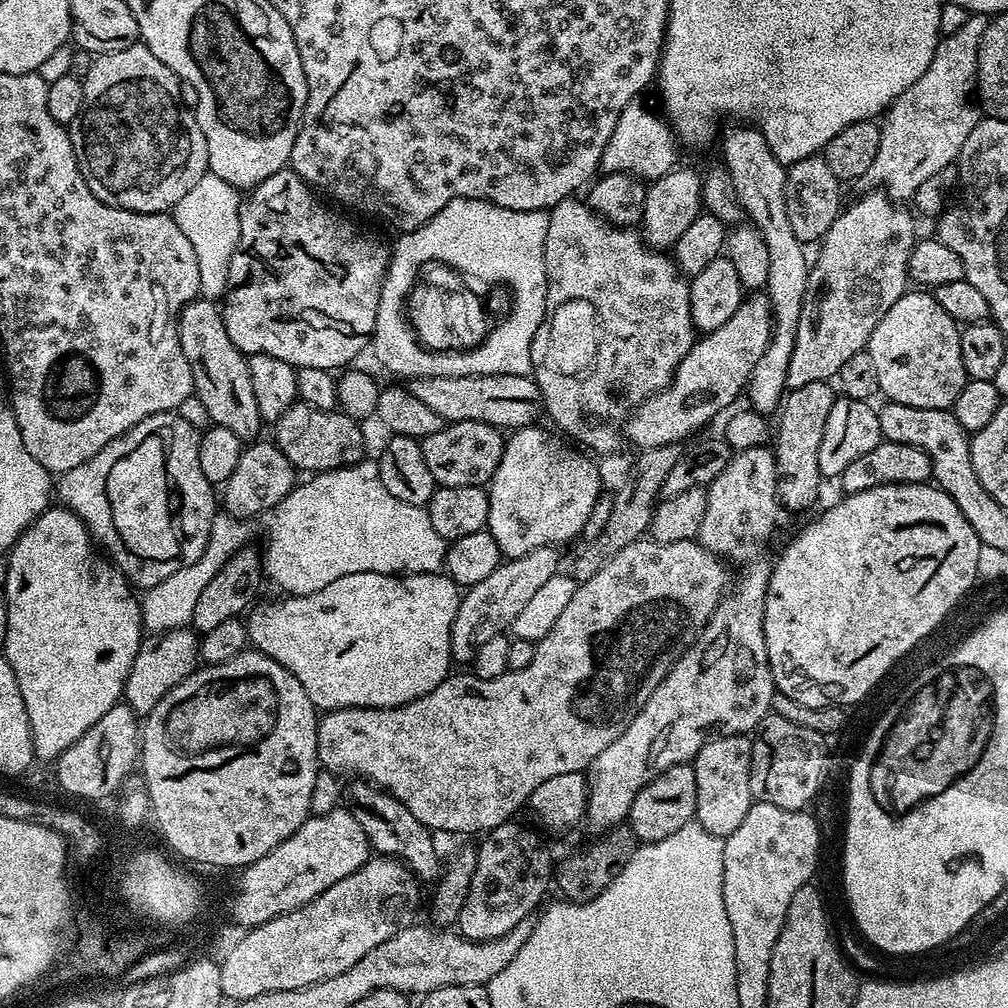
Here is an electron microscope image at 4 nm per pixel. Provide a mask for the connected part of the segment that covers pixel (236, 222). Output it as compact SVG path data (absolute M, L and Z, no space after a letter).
M206 174L171 209L170 215L178 230L182 230L182 234L186 234L186 239L190 241L190 246L194 246L194 254L198 257L200 296L205 300L219 301L230 287L230 258L240 237L241 207L241 189L230 186L226 178Z

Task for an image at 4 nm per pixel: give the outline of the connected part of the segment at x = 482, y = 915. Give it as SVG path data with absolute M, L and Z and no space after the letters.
M509 822L492 829L483 837L484 842L477 847L478 860L471 878L469 894L456 923L459 933L468 940L488 941L505 936L541 907L540 902L550 886L551 878L553 881L552 854L540 838L542 836L535 829L532 831L516 823Z

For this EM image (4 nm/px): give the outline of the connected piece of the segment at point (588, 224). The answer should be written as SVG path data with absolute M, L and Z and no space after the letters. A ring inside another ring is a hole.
M569 198L558 202L548 212L546 242L544 243L546 286L548 287L546 290L546 314L542 326L538 326L538 334L534 334L530 375L540 391L543 411L561 428L559 431L565 437L577 436L578 439L585 440L588 444L596 443L597 450L604 452L607 448L612 448L616 444L616 428L612 424L623 425L628 417L636 411L636 407L641 402L650 399L655 392L661 392L672 381L672 375L676 373L676 367L682 362L682 358L686 358L686 354L692 349L692 345L696 343L698 333L690 318L689 281L682 275L675 259L663 251L648 247L643 235L631 227L613 226L609 232L602 230L600 223L604 221L604 217L592 211L583 199L576 199L580 198ZM570 294L576 294L578 298L596 296L596 298L608 298L608 300L568 300Z

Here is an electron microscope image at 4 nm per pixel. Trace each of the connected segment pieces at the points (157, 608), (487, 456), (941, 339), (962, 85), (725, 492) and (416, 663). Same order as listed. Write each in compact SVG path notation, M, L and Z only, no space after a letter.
M217 511L216 517L210 526L210 538L206 542L206 550L202 550L202 558L182 570L174 570L170 578L147 589L140 600L140 618L143 627L149 633L159 634L169 632L172 628L182 628L192 623L194 602L198 602L198 594L218 574L218 570L232 555L245 547L248 536L247 523L241 522L237 517L228 515L227 512Z
M448 422L438 434L430 434L420 440L422 455L426 458L426 466L430 466L430 474L434 474L437 485L446 486L481 486L491 481L494 470L498 470L498 462L504 453L505 433L501 429L490 426L486 422Z
M909 290L904 293L890 310L874 326L874 334L868 339L867 352L874 361L878 373L878 386L881 393L891 403L918 406L919 408L946 408L951 409L952 403L962 394L964 385L969 378L962 366L962 346L960 345L960 328L955 320L938 306L935 295L924 290Z
M984 14L969 15L966 23L954 30L954 34L944 36L934 50L934 58L930 58L930 66L926 66L926 74L922 74L918 82L911 84L893 104L888 105L880 124L878 154L874 154L874 162L870 162L870 170L866 170L862 181L865 189L887 190L897 201L908 202L927 185L930 178L934 178L934 174L953 167L959 161L962 146L966 146L966 138L970 138L970 130L974 130L978 119L978 104L974 99L978 46L982 42L982 34L986 34L988 21L989 17Z
M754 447L750 449L742 449L737 451L731 462L726 466L726 470L722 470L722 474L718 474L718 478L714 478L714 482L709 484L707 489L708 501L706 502L706 518L702 518L702 526L700 527L700 535L698 542L706 550L710 550L714 555L720 557L721 560L729 565L740 567L740 581L725 595L719 606L714 610L714 614L708 619L708 624L702 631L700 636L693 643L691 648L680 657L674 667L666 674L666 678L662 678L662 682L658 686L658 690L654 690L654 694L650 694L650 698L646 702L646 706L642 706L642 710L638 710L638 714L634 718L634 722L630 722L630 726L626 726L626 730L622 730L622 734L618 734L618 738L614 738L614 742L610 742L610 746L606 746L606 750L602 750L602 754L598 754L598 758L594 758L592 767L587 769L587 819L593 820L600 827L600 830L609 830L617 825L623 825L628 819L628 811L634 802L634 798L638 790L642 790L642 786L646 786L654 778L658 778L658 774L662 774L666 770L670 770L670 766L678 766L679 764L687 764L695 760L698 750L702 750L702 746L709 740L717 736L742 736L755 732L756 728L762 722L762 718L766 718L772 712L772 696L777 691L775 684L772 682L772 671L770 670L770 662L766 654L766 638L764 637L764 599L766 598L766 590L770 582L770 574L772 573L773 561L768 560L768 543L772 540L772 535L776 532L776 515L782 512L780 499L776 497L776 454L771 447Z
M346 574L314 594L288 594L285 600L257 603L247 613L246 631L255 651L274 658L302 682L302 690L317 709L397 708L430 694L449 676L448 664L453 663L450 630L461 595L461 589L444 574Z

